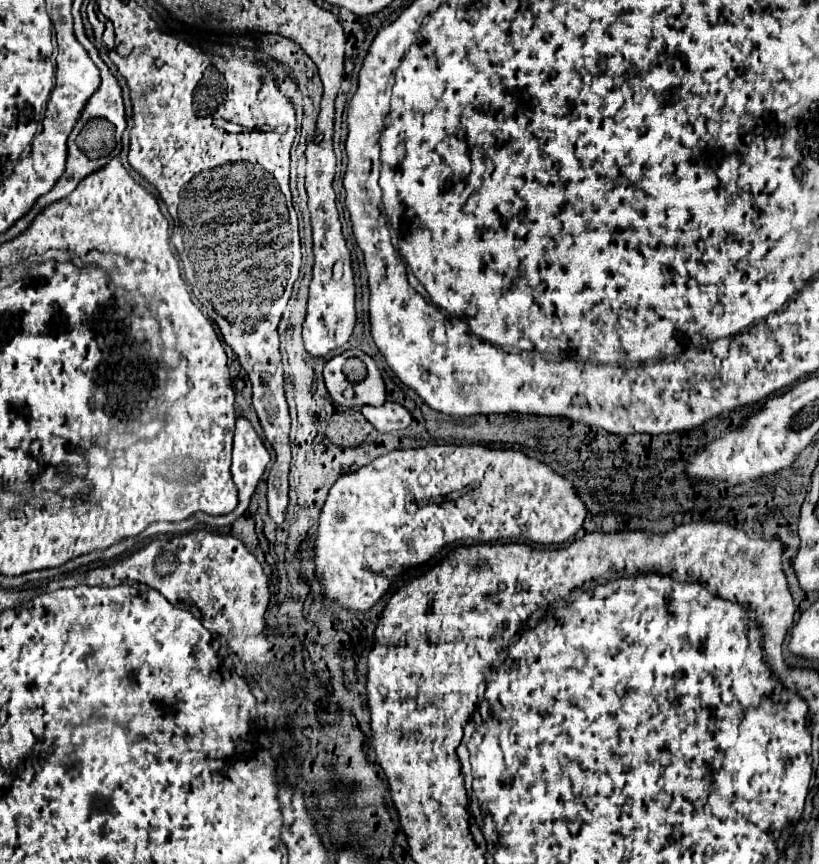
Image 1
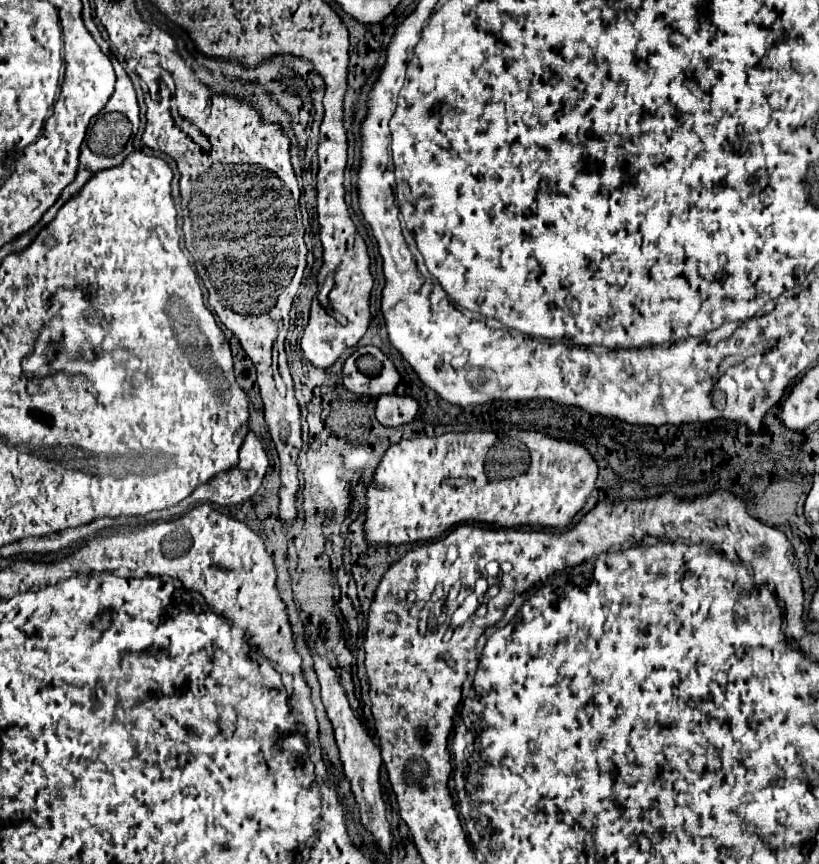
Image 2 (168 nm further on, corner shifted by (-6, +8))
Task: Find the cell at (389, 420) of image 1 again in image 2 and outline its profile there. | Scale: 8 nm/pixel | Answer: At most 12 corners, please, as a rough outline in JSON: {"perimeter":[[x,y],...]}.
{"perimeter":[[385,394],[375,416],[383,426],[409,424],[419,412],[411,396]]}

